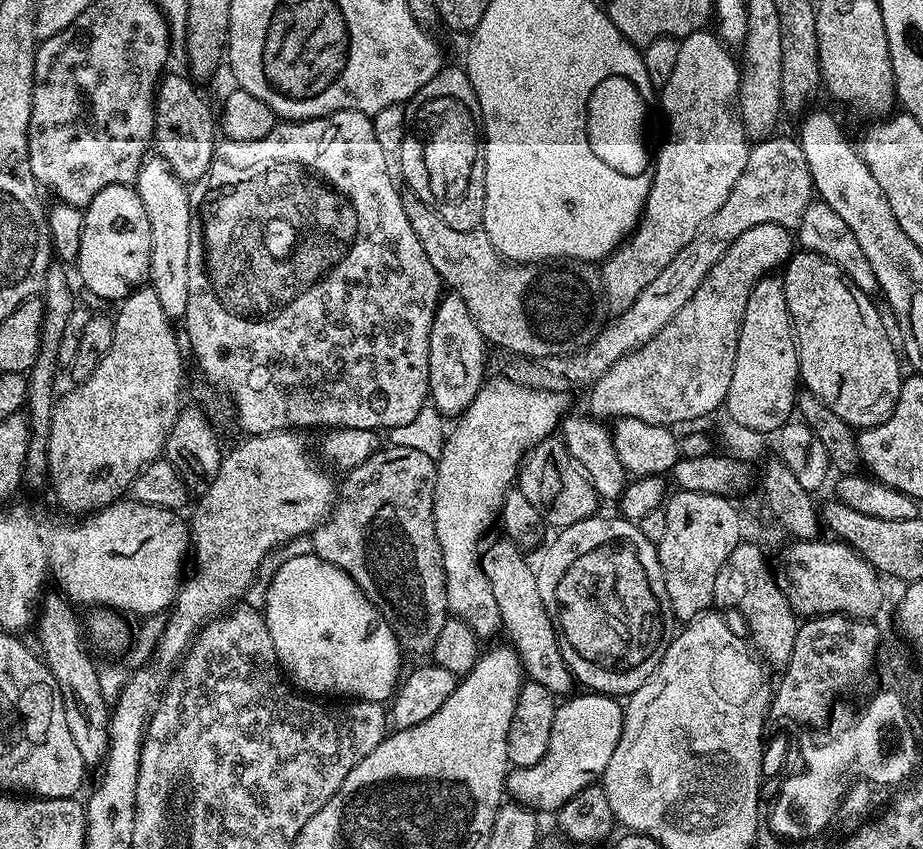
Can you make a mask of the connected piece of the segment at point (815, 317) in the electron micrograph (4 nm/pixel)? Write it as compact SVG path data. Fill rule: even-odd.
M805 250L788 257L782 279L800 352L803 387L822 398L853 429L873 428L886 422L900 397L901 357L897 345L895 348L888 337L876 300L860 290L833 261Z

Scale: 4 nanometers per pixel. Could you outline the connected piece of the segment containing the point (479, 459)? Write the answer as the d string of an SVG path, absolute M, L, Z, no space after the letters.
M512 378L485 383L474 402L460 413L456 429L447 433L442 454L436 460L434 528L442 550L448 611L466 622L481 641L487 642L496 631L501 631L502 625L494 590L490 590L480 565L479 540L492 523L497 523L504 498L517 483L524 457L561 427L569 411L568 398L562 392L525 387Z

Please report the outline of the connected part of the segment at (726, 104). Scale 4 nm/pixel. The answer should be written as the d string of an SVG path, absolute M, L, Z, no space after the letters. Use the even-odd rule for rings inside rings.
M701 30L683 37L679 46L674 70L663 81L664 93L660 96L664 116L668 119L669 140L661 146L657 156L655 153L652 185L644 203L644 211L631 236L613 250L602 264L606 300L616 314L625 312L634 298L638 298L638 294L642 294L642 290L646 290L646 286L650 286L650 282L654 282L654 278L658 278L658 274L662 274L662 270L674 262L674 254L678 254L682 246L699 234L709 218L722 210L722 202L730 198L730 192L746 170L750 137L734 107L740 95L741 69L736 69L735 62L728 54L729 49L711 31Z

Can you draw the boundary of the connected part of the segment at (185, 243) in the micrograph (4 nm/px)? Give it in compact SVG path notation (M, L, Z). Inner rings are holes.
M152 154L140 165L134 181L138 198L146 206L146 218L150 218L150 270L147 283L158 294L162 310L166 310L169 320L179 321L186 314L186 302L190 302L190 202L189 189L185 181L179 180L170 170L170 166L158 154Z

